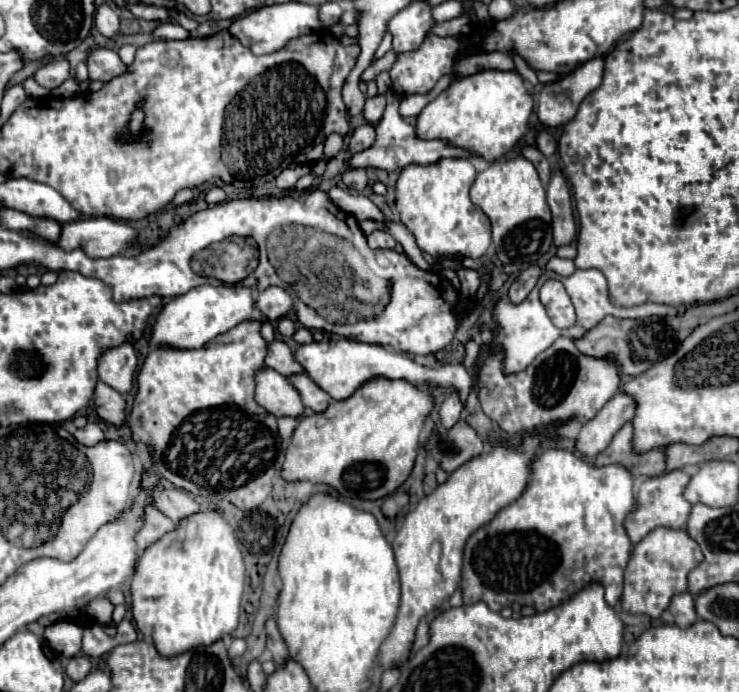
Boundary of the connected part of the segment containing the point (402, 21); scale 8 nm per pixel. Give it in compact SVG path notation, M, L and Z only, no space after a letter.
M424 1L410 3L388 23L388 31L394 35L394 51L406 53L414 51L426 39L426 31L434 25L430 17L430 5Z

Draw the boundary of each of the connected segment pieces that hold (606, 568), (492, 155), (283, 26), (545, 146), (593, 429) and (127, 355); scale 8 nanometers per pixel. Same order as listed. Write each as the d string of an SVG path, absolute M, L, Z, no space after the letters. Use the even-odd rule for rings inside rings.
M546 449L532 463L532 477L524 495L504 507L488 525L480 527L464 547L462 591L464 603L484 601L492 611L512 603L530 603L536 611L548 611L570 599L590 581L606 587L606 601L616 605L624 589L624 571L632 553L624 521L636 509L634 477L622 465L596 467L566 449Z
M486 69L452 83L418 115L418 137L446 139L486 161L500 159L528 131L534 97L516 71Z
M288 1L288 3L270 5L270 7L262 7L258 11L252 11L250 15L236 19L228 31L236 39L240 39L242 45L250 47L250 51L254 55L264 55L264 53L274 53L274 51L282 49L288 41L292 41L304 33L312 33L312 31L320 31L320 29L322 29L322 23L320 23L320 15L318 15L316 5Z
M542 129L542 131L538 133L536 147L538 147L546 157L550 157L550 155L554 155L554 151L556 151L556 141L554 141L554 137L552 137L546 129Z
M618 391L596 415L594 419L590 419L578 439L576 439L576 447L578 451L592 459L596 457L600 451L604 451L608 447L608 443L612 441L614 433L634 417L636 411L636 403L632 395L626 395L624 391Z
M130 343L104 351L98 361L100 381L110 385L122 395L128 395L132 391L136 369L138 369L138 357Z

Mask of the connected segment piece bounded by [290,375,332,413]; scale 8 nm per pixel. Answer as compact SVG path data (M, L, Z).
M292 375L290 383L300 391L304 405L316 413L322 413L332 403L332 397L322 391L308 375Z

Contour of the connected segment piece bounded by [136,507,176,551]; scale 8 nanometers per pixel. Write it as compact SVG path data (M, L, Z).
M148 507L146 509L146 525L136 535L136 543L138 543L140 551L144 551L146 547L150 547L150 543L158 541L168 531L174 531L174 527L176 527L176 523L172 519L168 519L166 515L162 515L158 509Z

